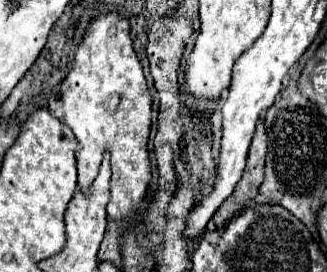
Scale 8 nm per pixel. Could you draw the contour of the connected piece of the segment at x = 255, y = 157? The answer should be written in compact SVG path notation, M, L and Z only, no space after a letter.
M257 122L257 130L253 136L253 142L249 146L249 156L247 156L247 166L237 182L233 194L219 206L219 210L213 216L213 222L221 228L229 218L237 214L243 206L249 206L259 190L259 182L263 182L263 164L265 164L265 154L267 154L267 130L265 122Z

